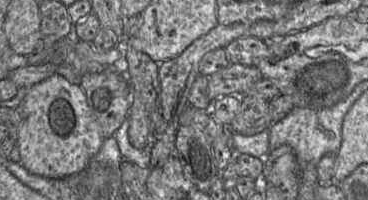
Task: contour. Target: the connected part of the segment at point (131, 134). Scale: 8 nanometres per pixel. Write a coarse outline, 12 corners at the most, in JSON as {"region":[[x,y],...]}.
{"region":[[128,39],[128,137],[143,149],[160,105],[158,65]]}

